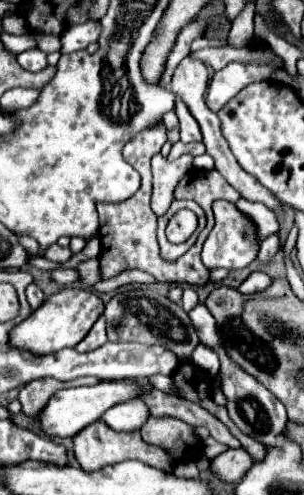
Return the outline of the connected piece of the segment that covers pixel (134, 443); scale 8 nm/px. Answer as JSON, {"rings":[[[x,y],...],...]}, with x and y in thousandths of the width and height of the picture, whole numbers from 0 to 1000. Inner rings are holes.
{"rings":[[[336,846],[309,851],[309,859],[270,867],[263,875],[243,879],[243,923],[276,952],[316,952],[316,947],[336,947],[349,939],[375,939],[375,935],[395,935],[414,927],[454,927],[454,931],[467,931],[493,943],[533,947],[533,952],[572,947],[572,931],[553,923],[553,915],[533,903],[487,899],[480,891],[467,891],[461,875],[388,875],[388,871],[362,867]]]}

